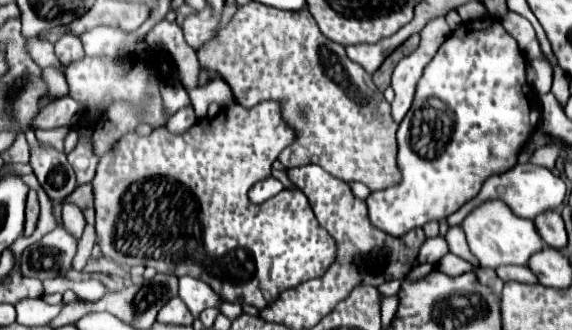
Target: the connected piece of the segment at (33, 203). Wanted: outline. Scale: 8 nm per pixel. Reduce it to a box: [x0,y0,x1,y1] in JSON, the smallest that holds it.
[24,191,40,237]

